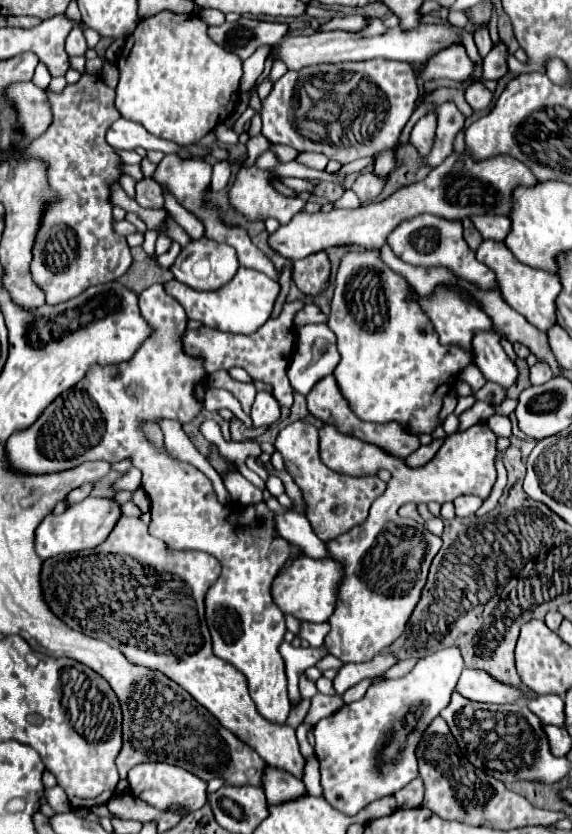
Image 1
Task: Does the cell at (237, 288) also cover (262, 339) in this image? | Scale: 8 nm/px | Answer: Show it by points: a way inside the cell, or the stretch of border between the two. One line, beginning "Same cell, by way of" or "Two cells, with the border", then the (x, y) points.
Two cells, with the border (204, 325), (228, 333), (251, 335), (260, 327), (263, 327), (266, 321), (271, 318)

